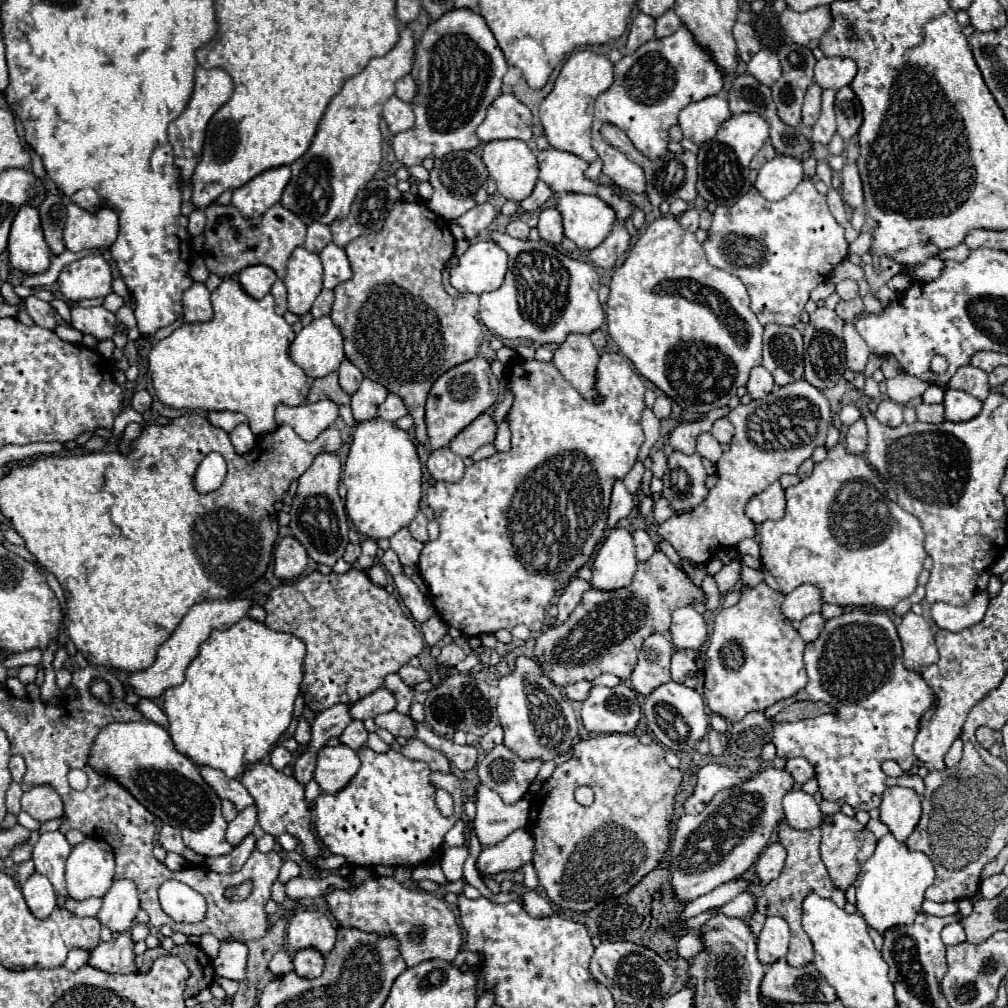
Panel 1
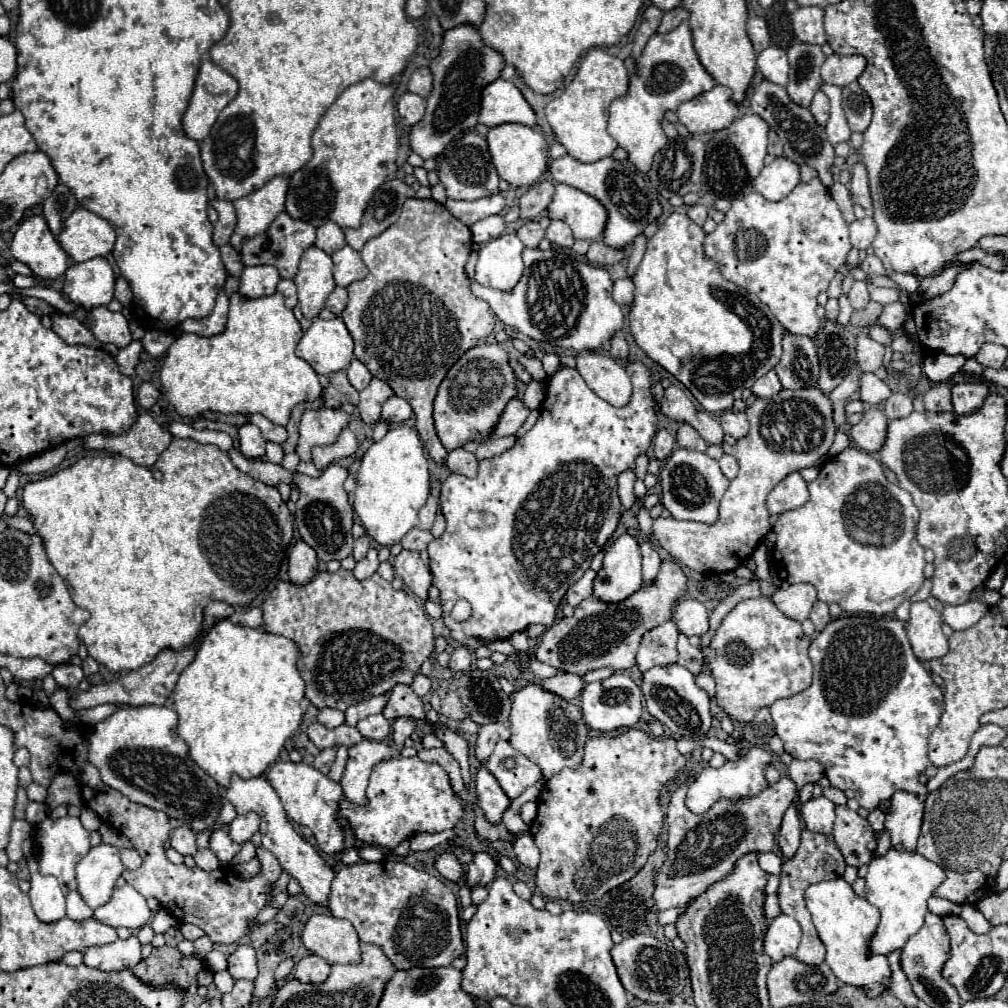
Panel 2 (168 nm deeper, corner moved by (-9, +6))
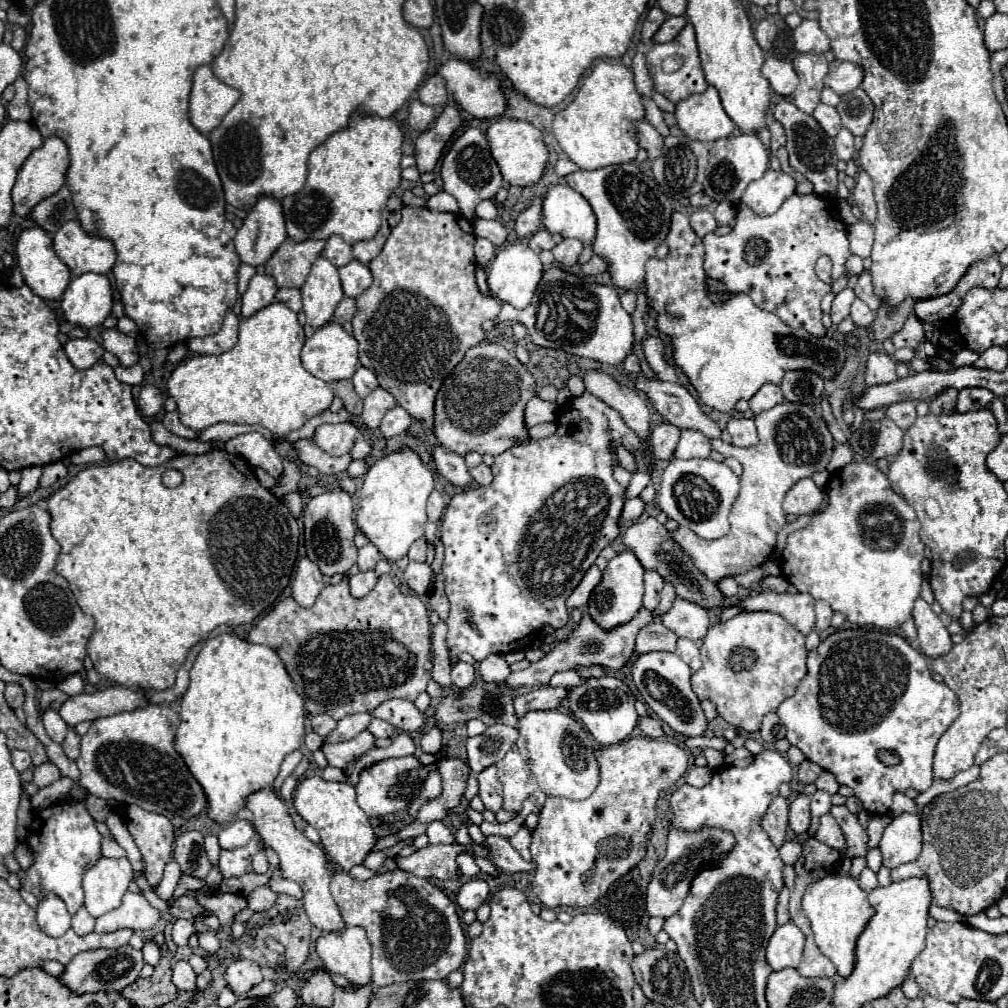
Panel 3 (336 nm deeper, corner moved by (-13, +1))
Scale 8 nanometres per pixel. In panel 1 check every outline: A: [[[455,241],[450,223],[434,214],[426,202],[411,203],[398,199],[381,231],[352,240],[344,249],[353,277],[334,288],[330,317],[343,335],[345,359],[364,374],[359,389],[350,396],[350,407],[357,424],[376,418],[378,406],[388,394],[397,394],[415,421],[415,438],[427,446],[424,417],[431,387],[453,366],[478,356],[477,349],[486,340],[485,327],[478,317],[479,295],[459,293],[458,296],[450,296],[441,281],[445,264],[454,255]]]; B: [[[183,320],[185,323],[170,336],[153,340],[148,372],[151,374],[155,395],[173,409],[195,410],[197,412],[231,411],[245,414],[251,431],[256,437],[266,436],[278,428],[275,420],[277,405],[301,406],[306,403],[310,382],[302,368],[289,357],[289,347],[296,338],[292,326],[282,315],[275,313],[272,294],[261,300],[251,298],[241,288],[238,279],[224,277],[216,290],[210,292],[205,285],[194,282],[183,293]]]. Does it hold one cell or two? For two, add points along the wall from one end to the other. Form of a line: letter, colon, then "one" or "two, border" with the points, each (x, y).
A: two, border (364, 377), (377, 381), (389, 392)
B: two, border (212, 292), (210, 294), (213, 311), (212, 318), (201, 322), (185, 323)

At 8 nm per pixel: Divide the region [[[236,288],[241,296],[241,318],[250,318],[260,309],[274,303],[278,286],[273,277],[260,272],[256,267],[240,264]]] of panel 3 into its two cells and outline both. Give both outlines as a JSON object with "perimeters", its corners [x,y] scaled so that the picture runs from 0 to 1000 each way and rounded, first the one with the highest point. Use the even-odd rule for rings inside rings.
{"perimeters":[[[[239,261],[236,266],[236,281],[234,281],[234,286],[236,287],[237,294],[239,294],[242,290],[244,290],[244,287],[246,287],[245,285],[248,281],[248,277],[254,272],[255,269],[257,269],[257,267],[242,261]]],[[[255,269],[248,277],[246,287],[239,293],[239,315],[248,315],[258,307],[272,301],[276,284],[271,275]]]]}

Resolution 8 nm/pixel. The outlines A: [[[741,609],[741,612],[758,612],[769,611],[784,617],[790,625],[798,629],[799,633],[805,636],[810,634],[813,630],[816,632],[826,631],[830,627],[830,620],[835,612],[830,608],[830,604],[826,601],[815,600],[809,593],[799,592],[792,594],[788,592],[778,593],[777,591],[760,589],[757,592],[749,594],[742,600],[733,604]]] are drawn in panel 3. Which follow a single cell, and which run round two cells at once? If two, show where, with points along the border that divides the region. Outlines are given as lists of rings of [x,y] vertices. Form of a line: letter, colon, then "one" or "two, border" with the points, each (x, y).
A: two, border (815, 600), (813, 606), (815, 629)

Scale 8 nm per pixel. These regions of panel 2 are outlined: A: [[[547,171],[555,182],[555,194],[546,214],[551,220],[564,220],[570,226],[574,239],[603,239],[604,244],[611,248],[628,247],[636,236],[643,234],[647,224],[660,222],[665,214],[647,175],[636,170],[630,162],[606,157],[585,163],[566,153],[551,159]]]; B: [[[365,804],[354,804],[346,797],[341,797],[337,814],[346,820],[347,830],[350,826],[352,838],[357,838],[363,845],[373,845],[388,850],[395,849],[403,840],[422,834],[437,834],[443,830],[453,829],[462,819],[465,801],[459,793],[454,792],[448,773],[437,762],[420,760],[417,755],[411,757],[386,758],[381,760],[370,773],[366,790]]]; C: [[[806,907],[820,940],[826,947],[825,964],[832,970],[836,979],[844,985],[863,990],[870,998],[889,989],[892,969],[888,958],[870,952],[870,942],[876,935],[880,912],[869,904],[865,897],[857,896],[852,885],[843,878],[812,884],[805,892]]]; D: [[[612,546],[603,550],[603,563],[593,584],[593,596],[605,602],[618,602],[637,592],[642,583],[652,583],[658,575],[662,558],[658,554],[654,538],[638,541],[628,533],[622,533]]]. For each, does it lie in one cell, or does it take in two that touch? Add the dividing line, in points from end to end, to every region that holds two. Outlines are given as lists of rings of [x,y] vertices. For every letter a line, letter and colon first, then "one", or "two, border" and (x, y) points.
A: two, border (555, 183), (577, 187), (593, 195), (601, 203), (608, 213), (603, 238)
B: one
C: one
D: two, border (640, 542), (641, 562), (643, 582)

